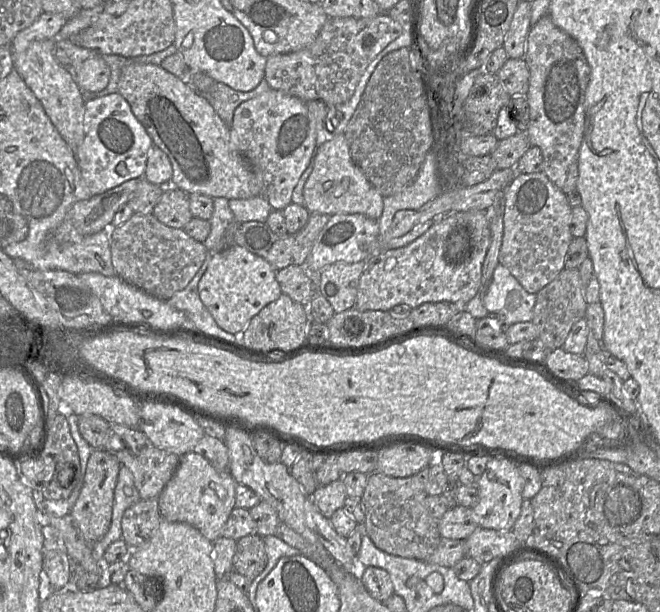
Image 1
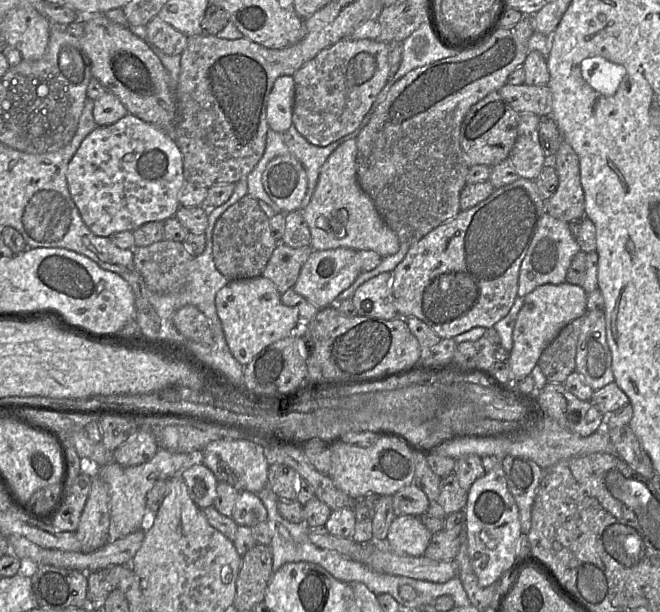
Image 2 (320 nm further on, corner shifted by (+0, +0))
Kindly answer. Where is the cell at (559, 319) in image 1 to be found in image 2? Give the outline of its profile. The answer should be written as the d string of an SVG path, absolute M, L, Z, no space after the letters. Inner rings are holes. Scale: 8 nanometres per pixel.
M584 316L566 325L542 352L538 365L548 383L564 384L575 371L576 347Z

